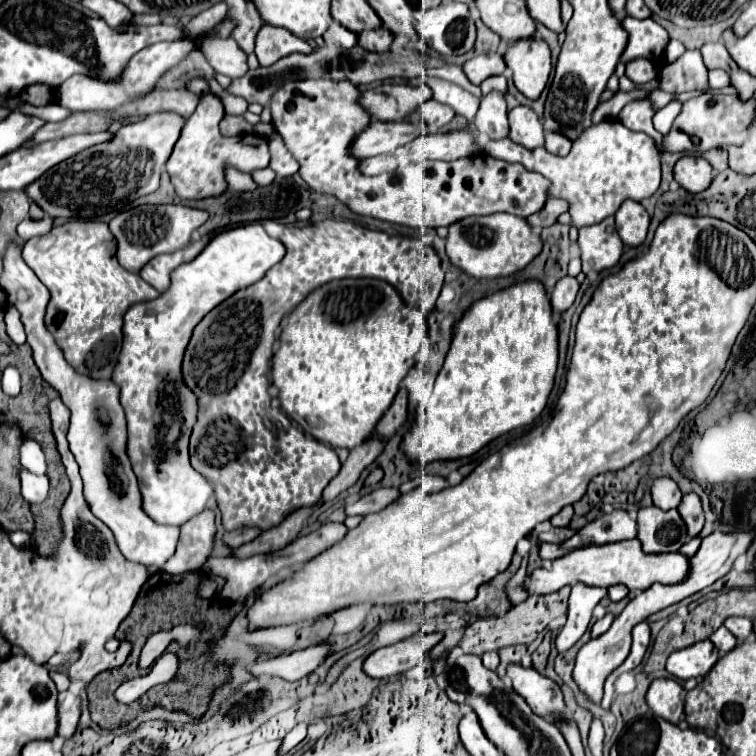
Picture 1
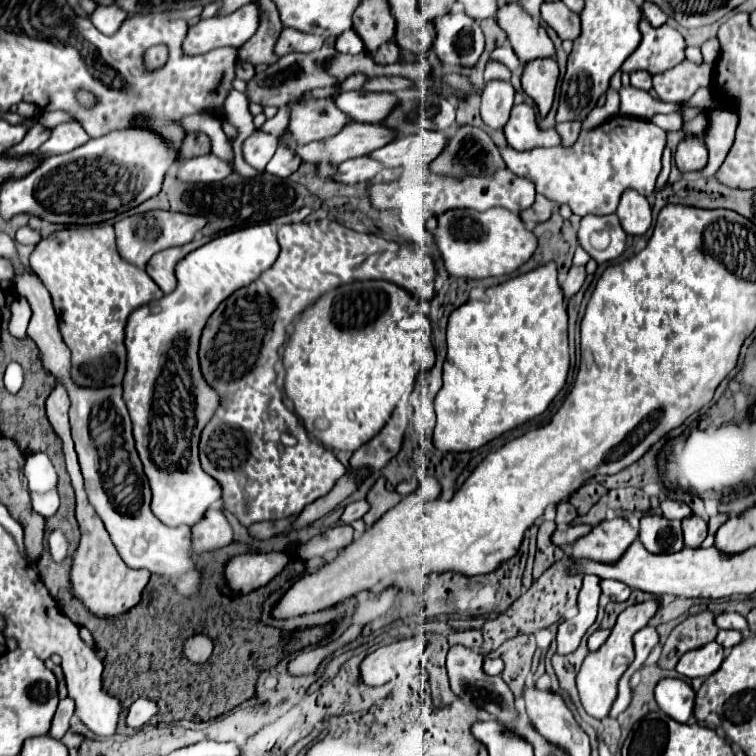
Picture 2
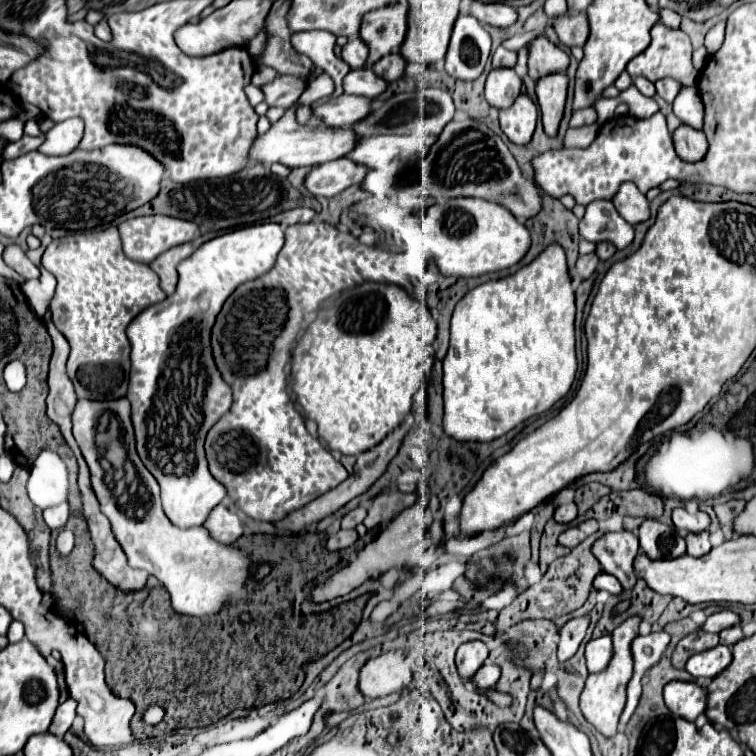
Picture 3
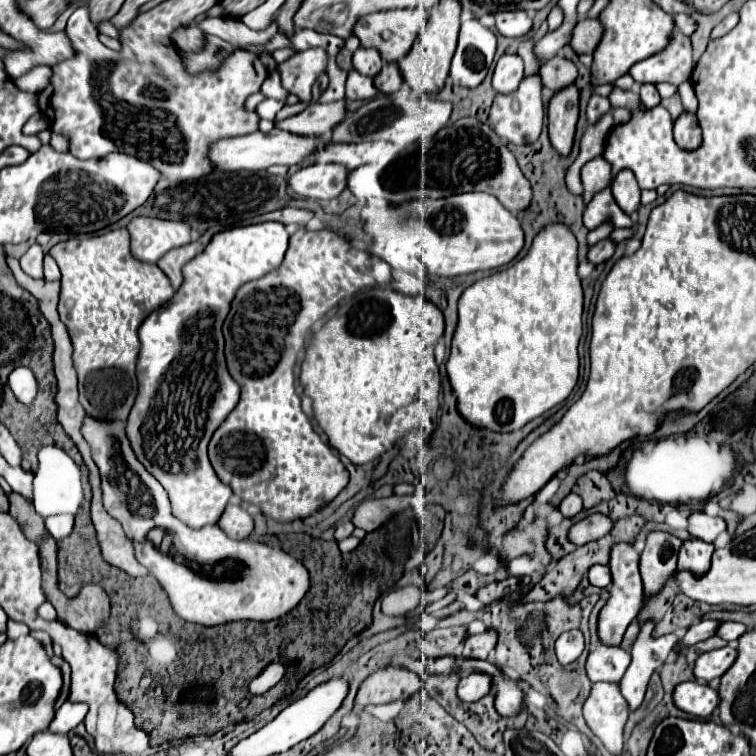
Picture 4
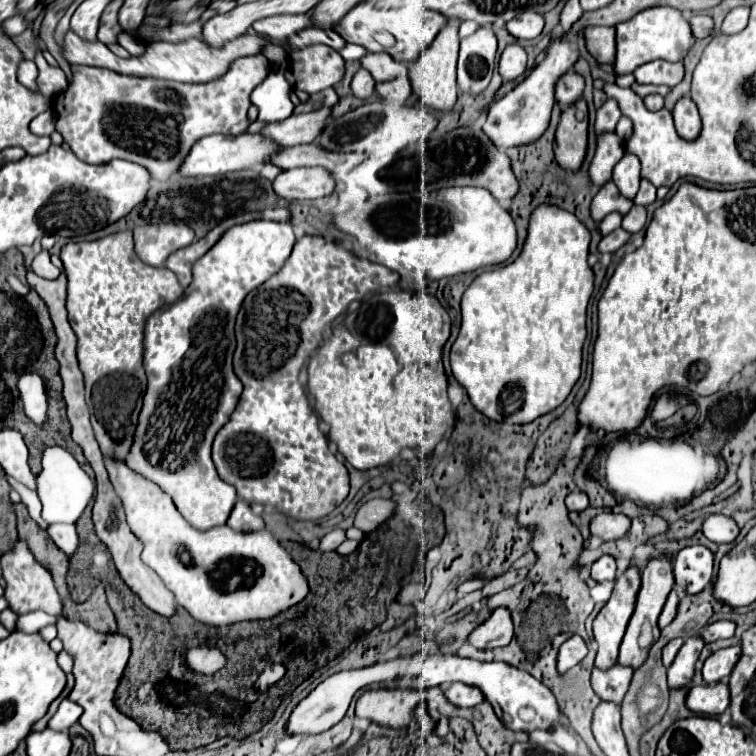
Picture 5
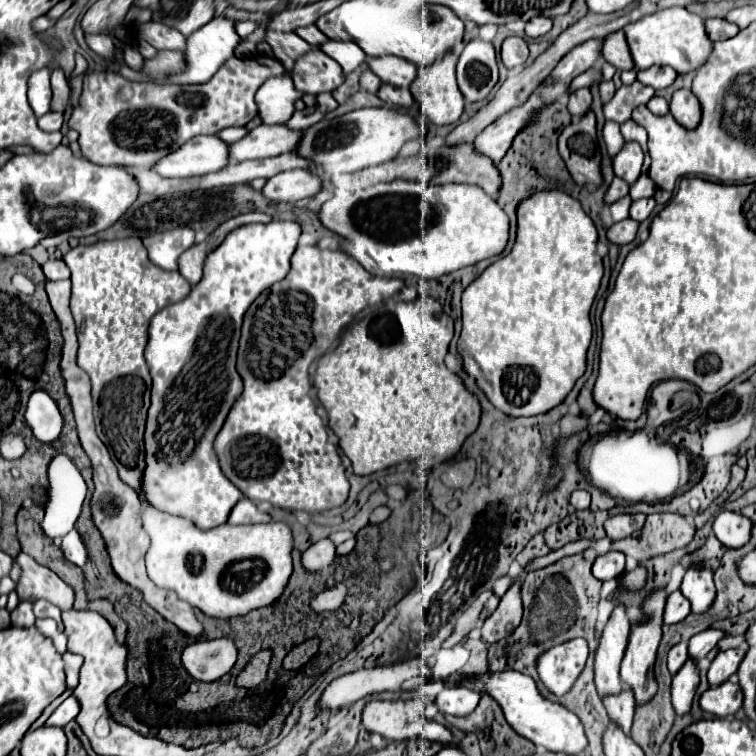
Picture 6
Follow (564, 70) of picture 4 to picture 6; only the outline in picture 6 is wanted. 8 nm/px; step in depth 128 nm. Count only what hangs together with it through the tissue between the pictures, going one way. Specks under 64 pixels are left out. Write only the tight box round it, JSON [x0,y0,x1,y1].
[568,88,592,120]

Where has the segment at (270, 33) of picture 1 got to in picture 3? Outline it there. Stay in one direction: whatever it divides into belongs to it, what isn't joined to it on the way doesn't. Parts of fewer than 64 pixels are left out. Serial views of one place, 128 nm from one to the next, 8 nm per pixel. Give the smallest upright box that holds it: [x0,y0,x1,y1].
[294,30,350,98]

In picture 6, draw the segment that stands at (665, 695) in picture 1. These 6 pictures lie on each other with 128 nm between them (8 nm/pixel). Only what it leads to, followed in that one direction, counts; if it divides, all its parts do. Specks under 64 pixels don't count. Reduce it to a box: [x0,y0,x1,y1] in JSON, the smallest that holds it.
[700,682,744,718]

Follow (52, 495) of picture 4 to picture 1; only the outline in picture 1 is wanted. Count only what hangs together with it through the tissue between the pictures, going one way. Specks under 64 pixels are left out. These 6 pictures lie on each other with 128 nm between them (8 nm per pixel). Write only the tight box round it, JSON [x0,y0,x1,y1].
[20,440,48,476]

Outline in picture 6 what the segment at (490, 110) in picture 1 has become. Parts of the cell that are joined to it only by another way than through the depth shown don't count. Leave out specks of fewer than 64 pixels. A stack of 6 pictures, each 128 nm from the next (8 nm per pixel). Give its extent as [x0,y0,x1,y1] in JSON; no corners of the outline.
[500,36,528,70]

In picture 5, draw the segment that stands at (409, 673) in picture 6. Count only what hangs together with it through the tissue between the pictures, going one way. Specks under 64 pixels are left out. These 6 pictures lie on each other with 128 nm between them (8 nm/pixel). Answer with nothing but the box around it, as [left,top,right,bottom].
[288,652,568,734]

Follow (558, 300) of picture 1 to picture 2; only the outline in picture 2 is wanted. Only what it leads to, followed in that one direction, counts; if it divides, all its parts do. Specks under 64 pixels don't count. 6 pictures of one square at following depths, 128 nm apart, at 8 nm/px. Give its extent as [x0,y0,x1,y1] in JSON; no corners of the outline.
[562,266,586,300]

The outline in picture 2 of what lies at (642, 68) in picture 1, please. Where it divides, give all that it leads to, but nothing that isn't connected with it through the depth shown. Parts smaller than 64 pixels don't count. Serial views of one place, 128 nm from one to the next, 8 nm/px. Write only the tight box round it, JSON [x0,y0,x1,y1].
[630,72,652,92]

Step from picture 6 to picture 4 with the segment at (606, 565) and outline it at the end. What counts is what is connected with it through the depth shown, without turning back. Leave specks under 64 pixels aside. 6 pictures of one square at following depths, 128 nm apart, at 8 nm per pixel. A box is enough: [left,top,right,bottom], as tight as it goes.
[590,564,610,588]

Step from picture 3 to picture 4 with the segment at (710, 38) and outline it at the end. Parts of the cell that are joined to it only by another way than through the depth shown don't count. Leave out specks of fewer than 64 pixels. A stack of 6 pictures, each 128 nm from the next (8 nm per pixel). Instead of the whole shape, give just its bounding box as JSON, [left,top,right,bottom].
[712,12,740,38]

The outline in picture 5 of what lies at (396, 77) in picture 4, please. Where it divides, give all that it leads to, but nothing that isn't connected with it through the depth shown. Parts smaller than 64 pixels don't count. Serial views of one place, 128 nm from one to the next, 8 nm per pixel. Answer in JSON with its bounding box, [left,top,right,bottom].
[376,78,412,102]

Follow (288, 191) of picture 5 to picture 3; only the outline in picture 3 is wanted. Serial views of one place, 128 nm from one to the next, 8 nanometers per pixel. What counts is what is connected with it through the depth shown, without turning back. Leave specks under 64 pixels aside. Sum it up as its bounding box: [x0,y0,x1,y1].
[304,158,368,198]

